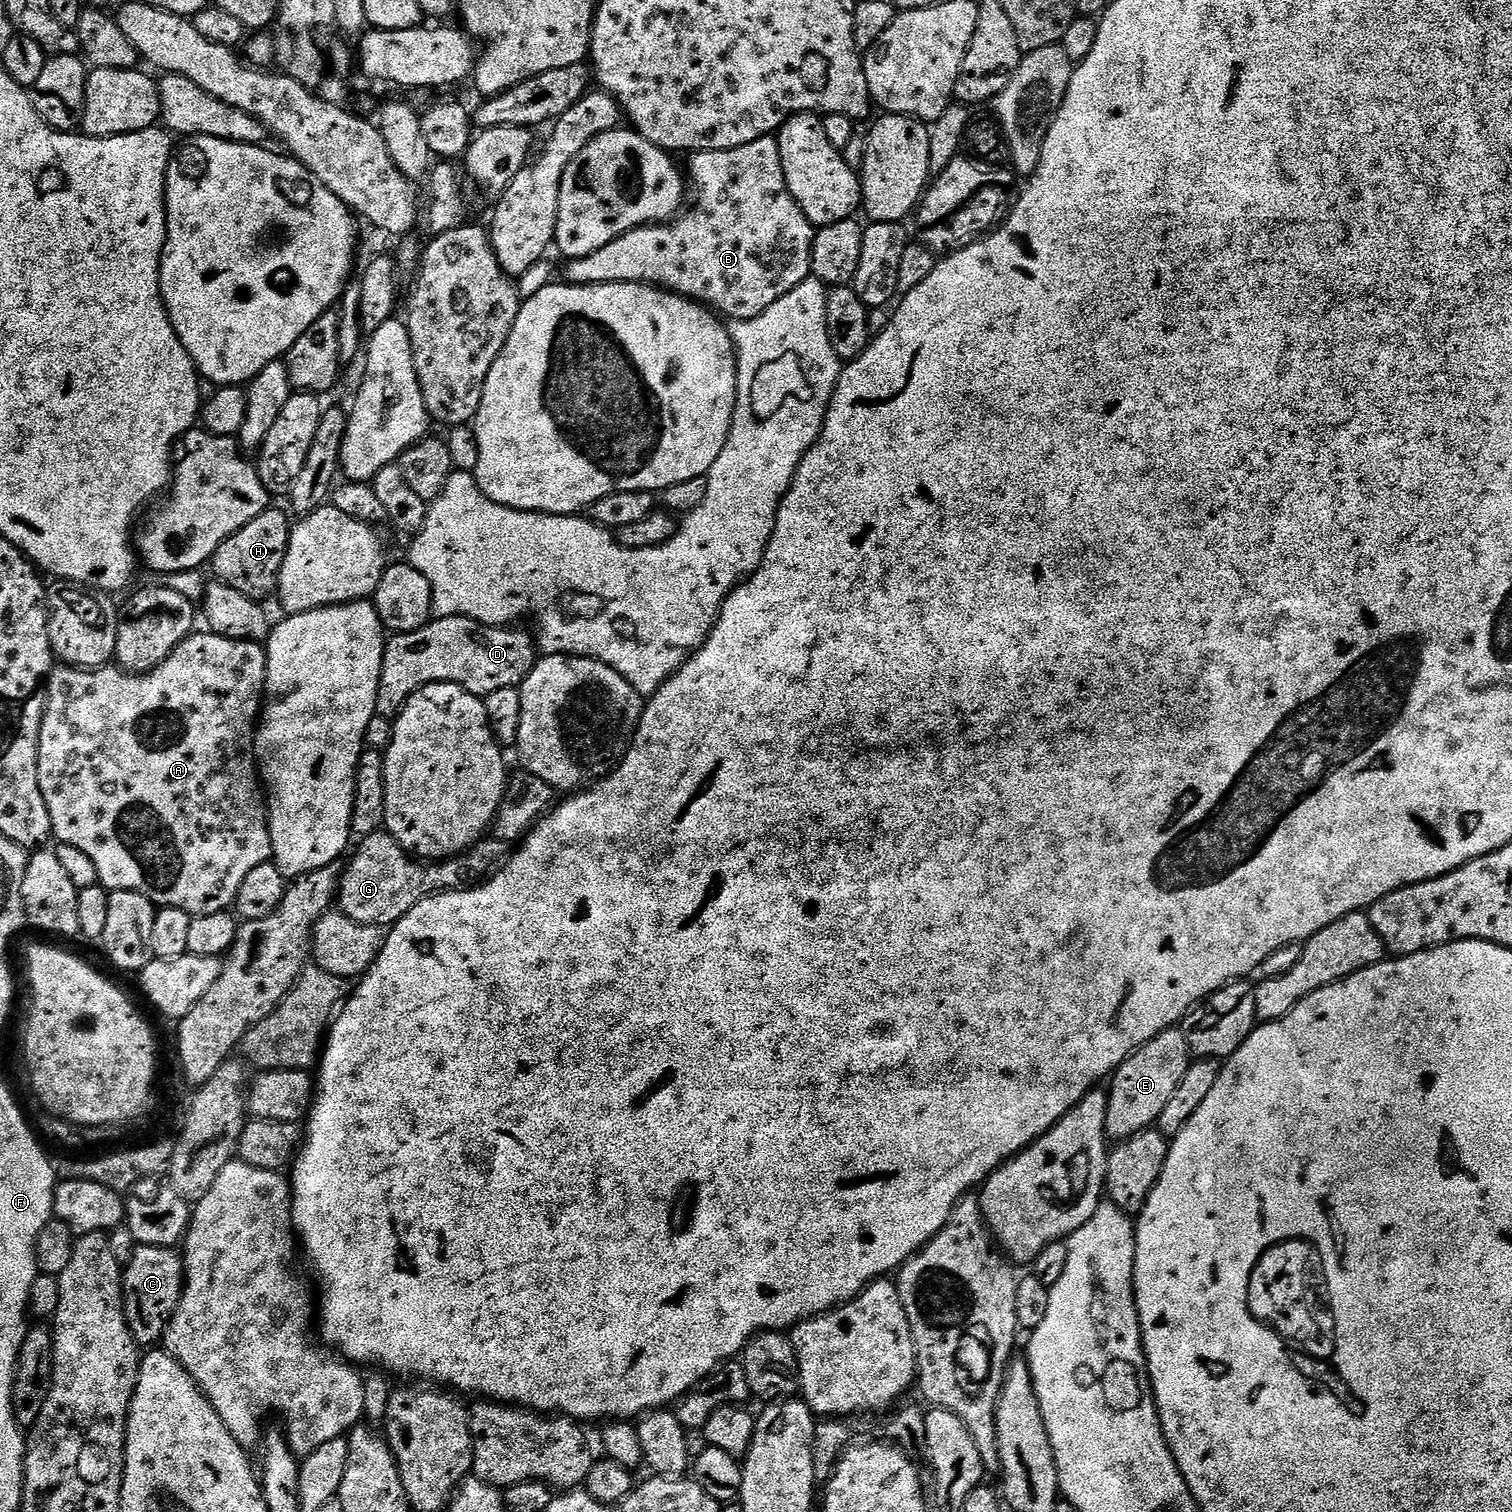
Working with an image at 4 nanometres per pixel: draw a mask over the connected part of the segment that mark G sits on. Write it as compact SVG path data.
M381 830L363 837L360 844L351 853L352 861L343 865L340 882L338 885L338 908L344 915L354 922L374 926L381 930L387 929L393 924L403 921L404 915L418 902L422 902L428 896L434 896L438 892L463 892L466 888L474 888L477 884L484 883L503 865L509 855L507 848L500 840L485 838L476 841L471 848L459 852L457 856L450 856L446 860L435 862L421 862L417 857L407 852L387 830Z

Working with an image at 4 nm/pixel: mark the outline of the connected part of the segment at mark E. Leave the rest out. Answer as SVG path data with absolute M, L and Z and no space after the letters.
M1173 1026L1158 1034L1150 1042L1143 1044L1137 1052L1133 1052L1127 1060L1120 1063L1114 1075L1111 1077L1108 1094L1108 1113L1106 1114L1106 1130L1113 1141L1119 1142L1128 1139L1129 1136L1151 1129L1157 1123L1162 1114L1162 1109L1170 1103L1170 1097L1174 1090L1178 1090L1178 1082L1186 1078L1186 1070L1194 1063L1192 1047L1186 1042L1183 1031Z

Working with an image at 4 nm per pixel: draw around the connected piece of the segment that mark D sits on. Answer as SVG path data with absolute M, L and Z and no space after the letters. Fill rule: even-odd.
M441 616L439 618L433 618L428 621L426 626L422 626L418 630L413 632L401 632L393 635L391 639L384 645L384 661L382 662L382 674L380 675L380 685L378 686L378 698L376 699L376 715L387 716L389 718L395 718L400 715L401 710L404 708L405 702L412 697L415 692L420 688L424 688L427 684L457 684L466 689L470 694L474 694L478 697L486 697L490 694L494 694L494 690L506 690L507 688L519 688L521 682L523 682L530 670L534 667L538 659L538 644L528 632L519 632L519 627L516 626L493 626L491 624L479 624L476 620L471 620L465 616Z

